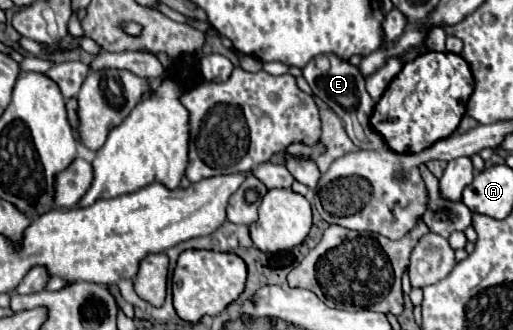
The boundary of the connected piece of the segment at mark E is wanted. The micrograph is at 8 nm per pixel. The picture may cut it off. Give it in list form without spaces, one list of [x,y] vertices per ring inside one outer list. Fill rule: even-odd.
[[[321,55],[321,57],[315,57],[313,61],[309,61],[309,65],[303,69],[303,77],[307,79],[307,83],[311,85],[315,97],[319,97],[321,101],[325,101],[339,117],[341,121],[345,123],[345,129],[347,129],[347,135],[349,139],[359,147],[359,149],[385,149],[387,143],[385,139],[371,127],[369,119],[373,115],[373,107],[375,107],[375,101],[369,97],[369,93],[365,91],[365,79],[361,77],[359,69],[349,65],[347,61],[341,61],[339,57],[333,57],[333,55]],[[355,123],[359,123],[359,129],[365,133],[367,141],[361,141],[355,133]]]

